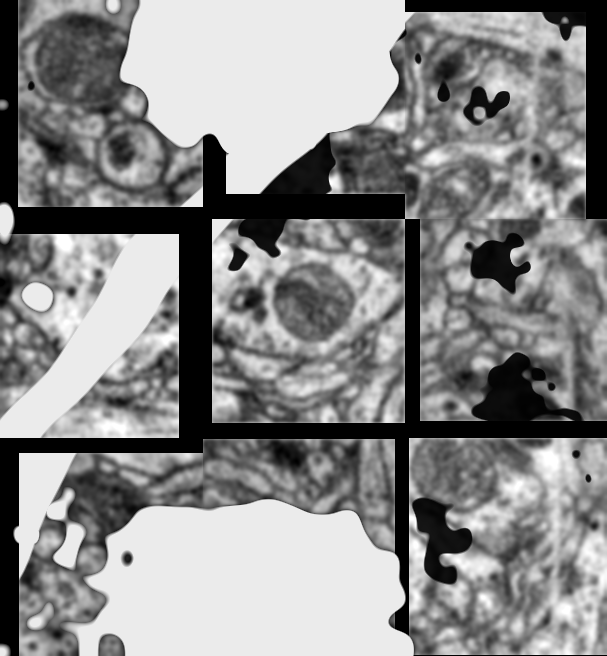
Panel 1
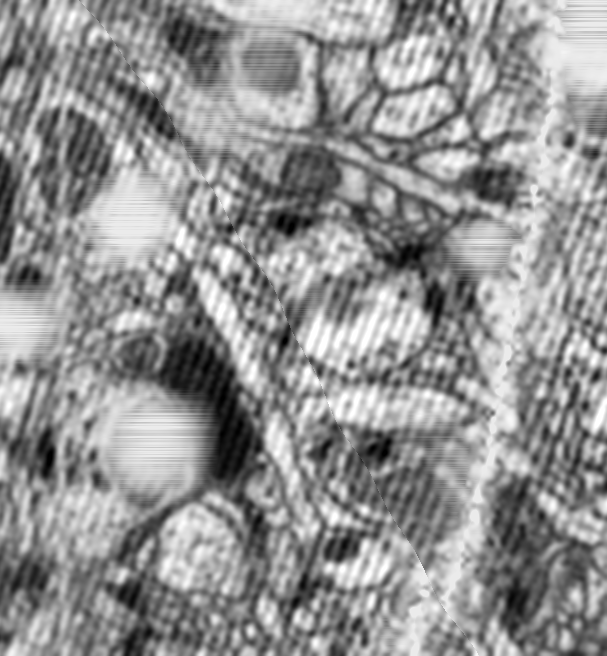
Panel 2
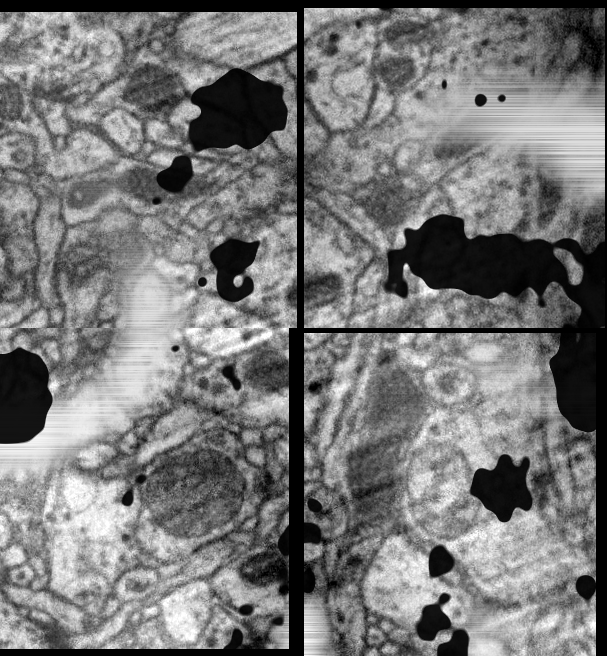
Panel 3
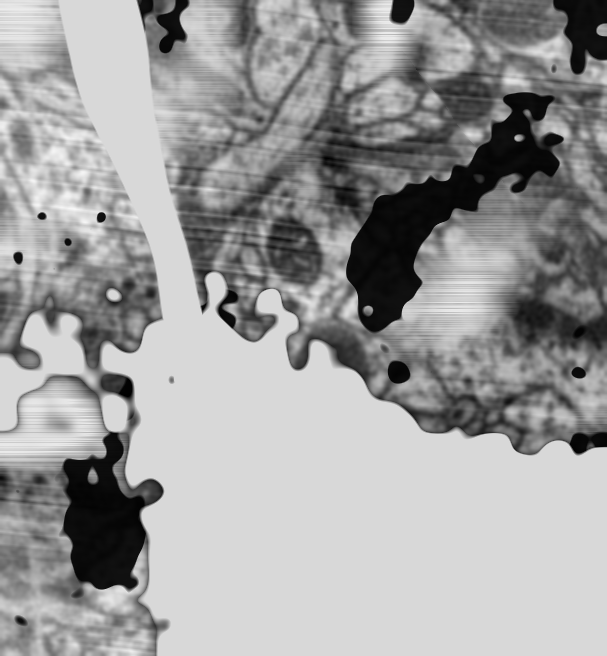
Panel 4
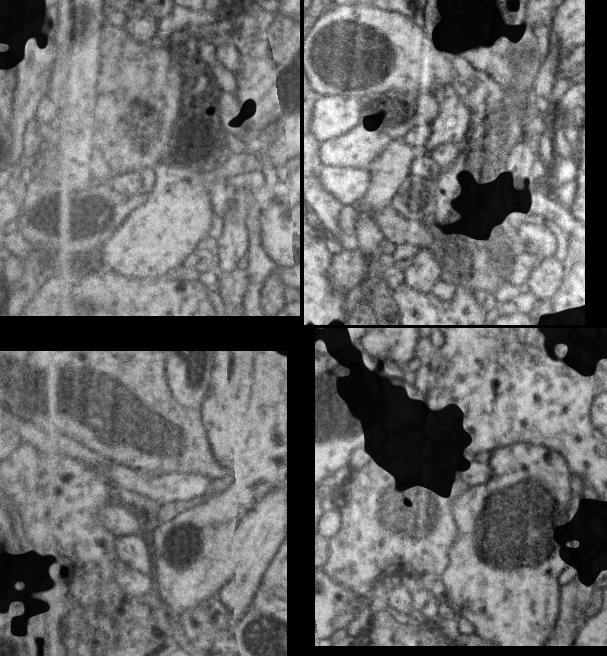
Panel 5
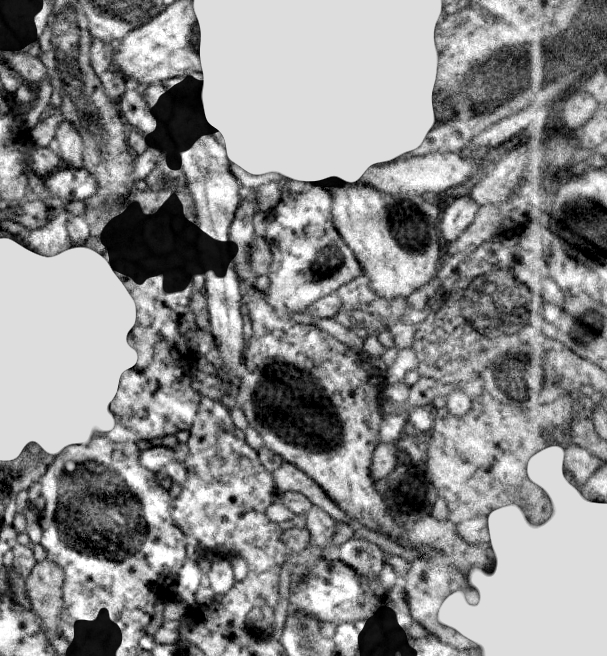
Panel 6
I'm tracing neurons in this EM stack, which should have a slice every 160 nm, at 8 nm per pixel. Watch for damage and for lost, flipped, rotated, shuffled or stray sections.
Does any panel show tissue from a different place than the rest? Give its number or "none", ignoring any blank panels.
none

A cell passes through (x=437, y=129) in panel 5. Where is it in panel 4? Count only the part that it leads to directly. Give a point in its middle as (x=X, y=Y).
(x=515, y=86)

